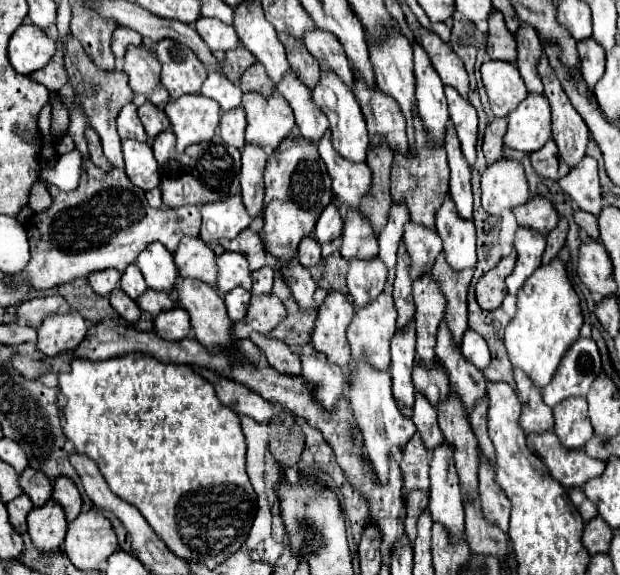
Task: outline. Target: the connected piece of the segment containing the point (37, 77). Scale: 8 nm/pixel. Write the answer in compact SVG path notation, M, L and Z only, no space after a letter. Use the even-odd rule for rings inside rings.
M53 57L43 69L35 71L29 75L33 81L45 85L51 93L57 93L65 83L67 83L67 73L65 73L65 67L63 67L63 61Z

